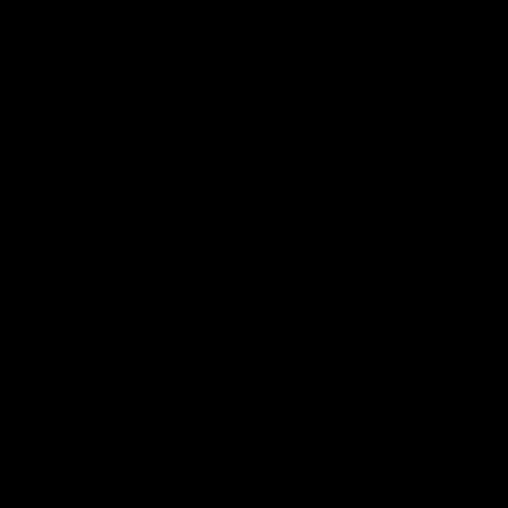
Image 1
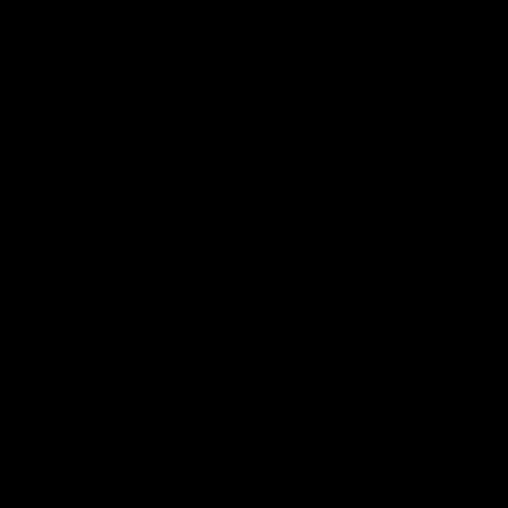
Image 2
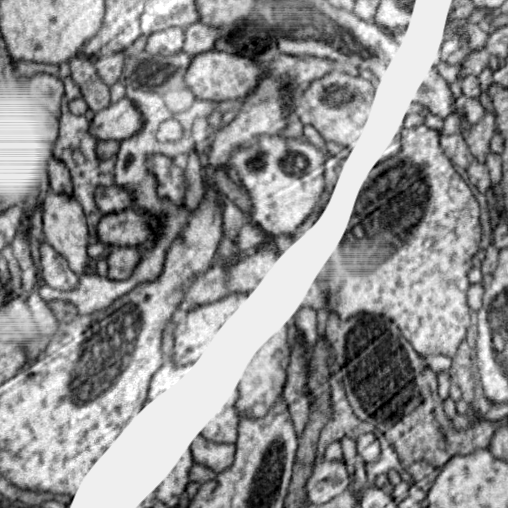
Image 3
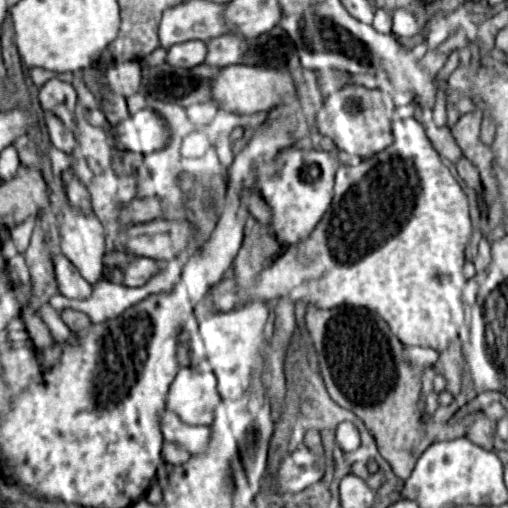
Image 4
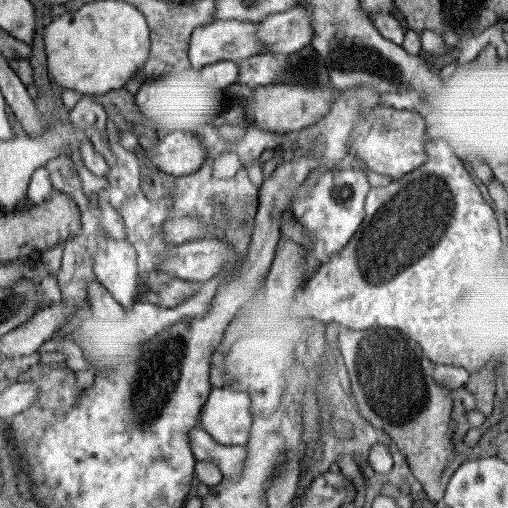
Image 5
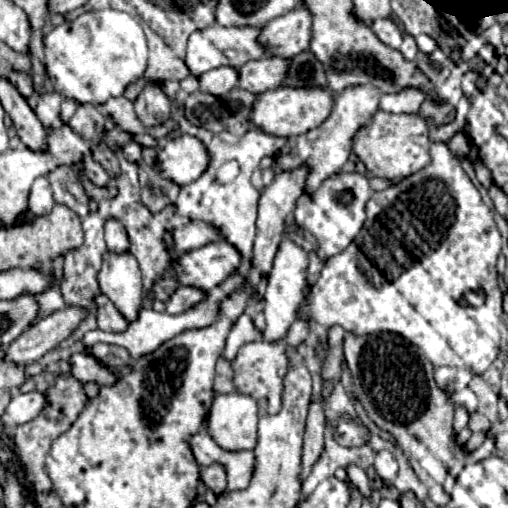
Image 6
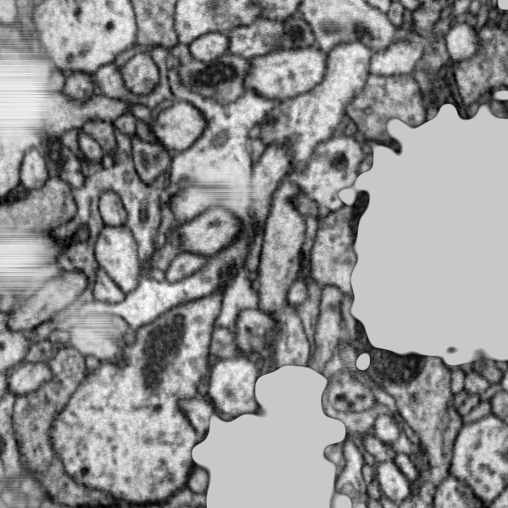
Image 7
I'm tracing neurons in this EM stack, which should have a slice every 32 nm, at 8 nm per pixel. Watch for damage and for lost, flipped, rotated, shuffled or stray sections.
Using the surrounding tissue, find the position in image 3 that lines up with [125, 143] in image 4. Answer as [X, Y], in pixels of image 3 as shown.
[107, 131]

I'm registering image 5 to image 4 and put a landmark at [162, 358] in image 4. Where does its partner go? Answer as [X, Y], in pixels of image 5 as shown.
[194, 379]

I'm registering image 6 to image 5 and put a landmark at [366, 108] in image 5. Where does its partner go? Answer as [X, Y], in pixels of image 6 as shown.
[365, 112]

